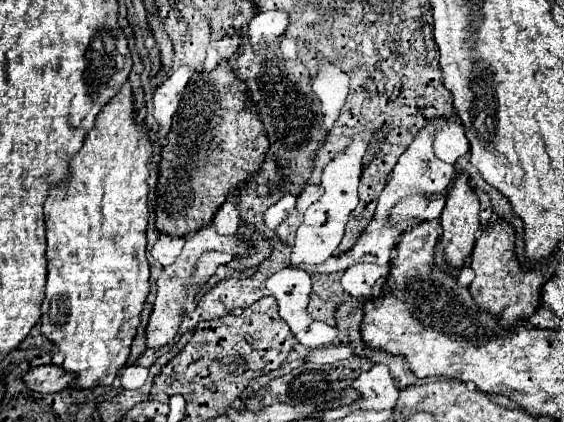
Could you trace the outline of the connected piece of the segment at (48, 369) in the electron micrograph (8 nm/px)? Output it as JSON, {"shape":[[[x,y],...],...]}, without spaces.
{"shape":[[[58,365],[34,367],[24,375],[24,383],[36,393],[58,393],[66,389],[74,379],[74,373],[68,373]]]}

